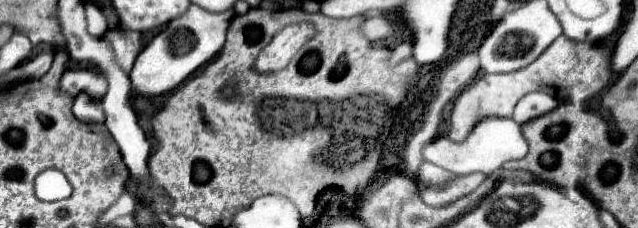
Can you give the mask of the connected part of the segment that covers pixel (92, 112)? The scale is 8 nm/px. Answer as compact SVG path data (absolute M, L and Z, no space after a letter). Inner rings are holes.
M77 97L73 103L73 113L79 121L105 121L105 111L101 107L101 101L93 101L91 97Z

